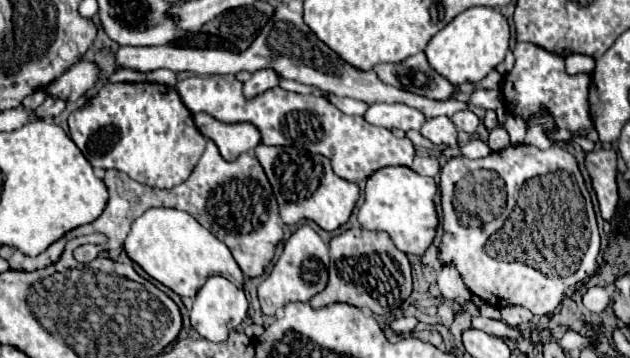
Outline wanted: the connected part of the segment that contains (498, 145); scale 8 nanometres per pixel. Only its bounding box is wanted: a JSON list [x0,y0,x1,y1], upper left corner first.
[487,126,511,150]

